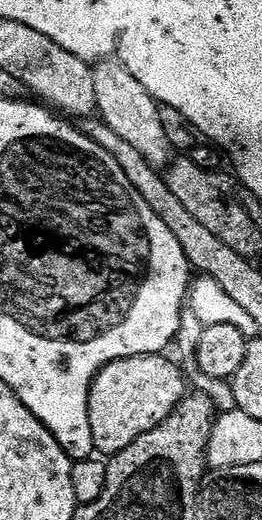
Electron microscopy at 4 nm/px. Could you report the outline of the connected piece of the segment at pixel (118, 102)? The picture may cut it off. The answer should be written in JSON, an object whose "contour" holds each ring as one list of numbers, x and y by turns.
{"contour":[[97,72,96,105,103,124,108,125,118,139,130,143,130,147,138,151,147,165,157,171,164,171,173,164,174,150,163,126,161,106,146,91,146,87,138,83,138,79,127,75,111,77,108,73]]}

